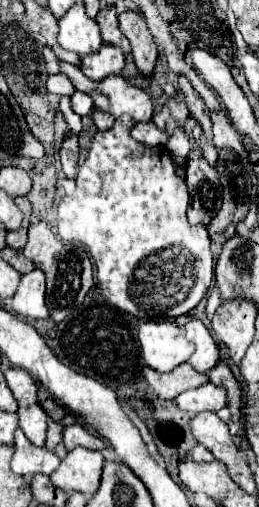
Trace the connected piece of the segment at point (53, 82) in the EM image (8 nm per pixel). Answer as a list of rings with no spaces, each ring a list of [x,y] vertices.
[[[56,74],[56,76],[50,76],[48,78],[48,90],[52,94],[60,94],[60,96],[70,96],[74,92],[74,84],[68,76],[64,74]]]

